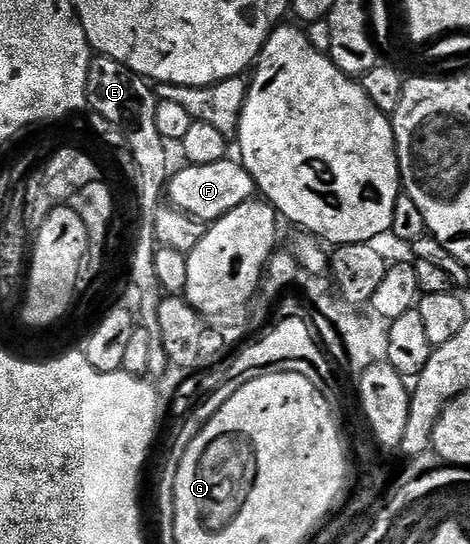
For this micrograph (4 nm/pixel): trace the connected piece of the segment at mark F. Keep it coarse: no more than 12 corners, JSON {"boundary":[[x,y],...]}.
{"boundary":[[237,160],[183,164],[168,201],[196,221],[219,221],[255,196]]}

